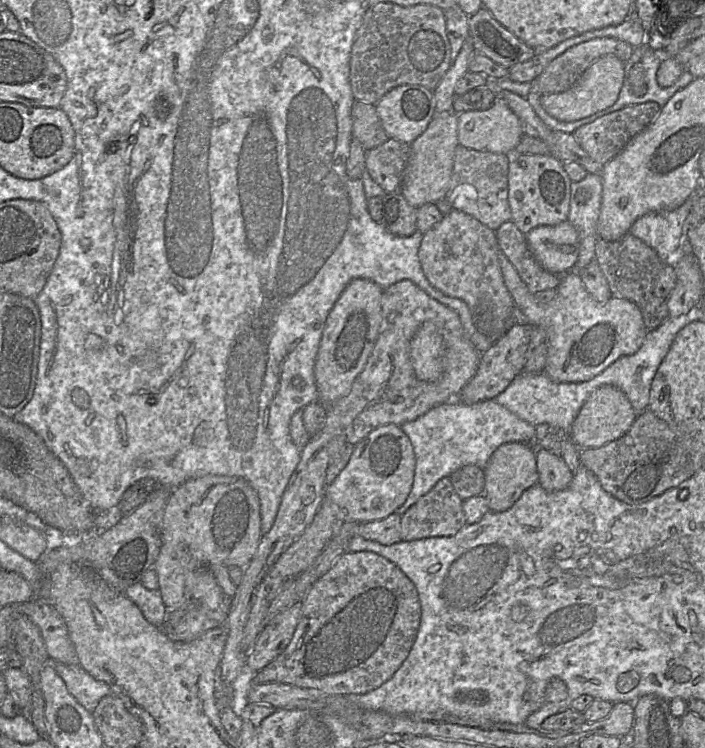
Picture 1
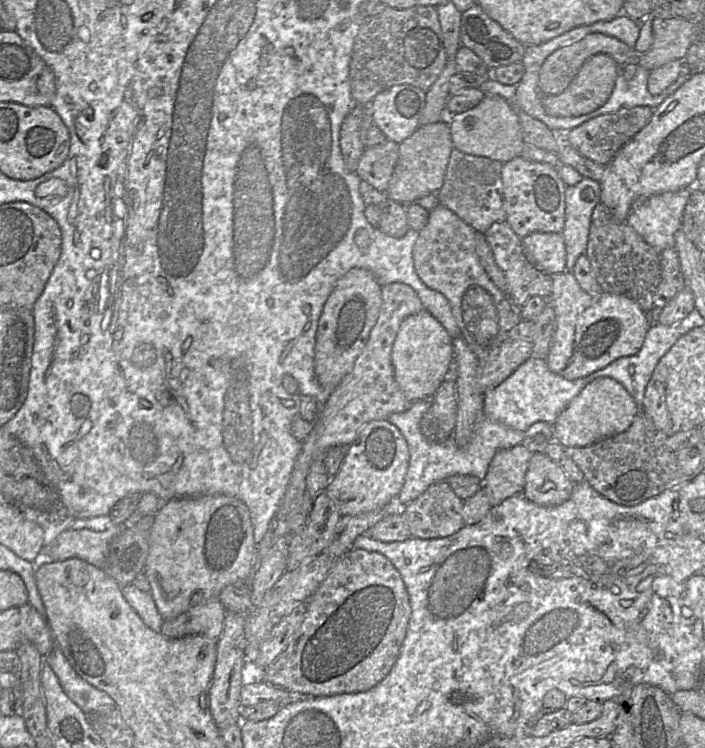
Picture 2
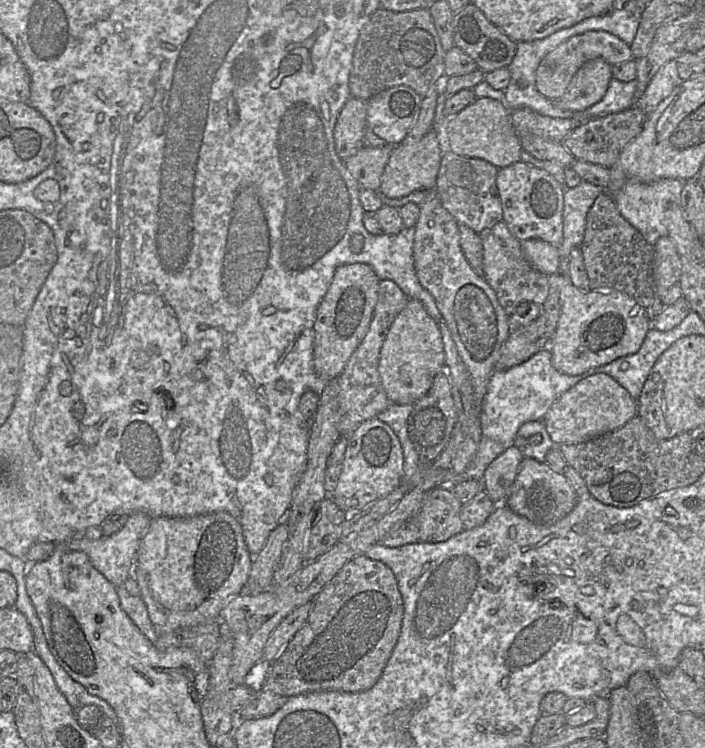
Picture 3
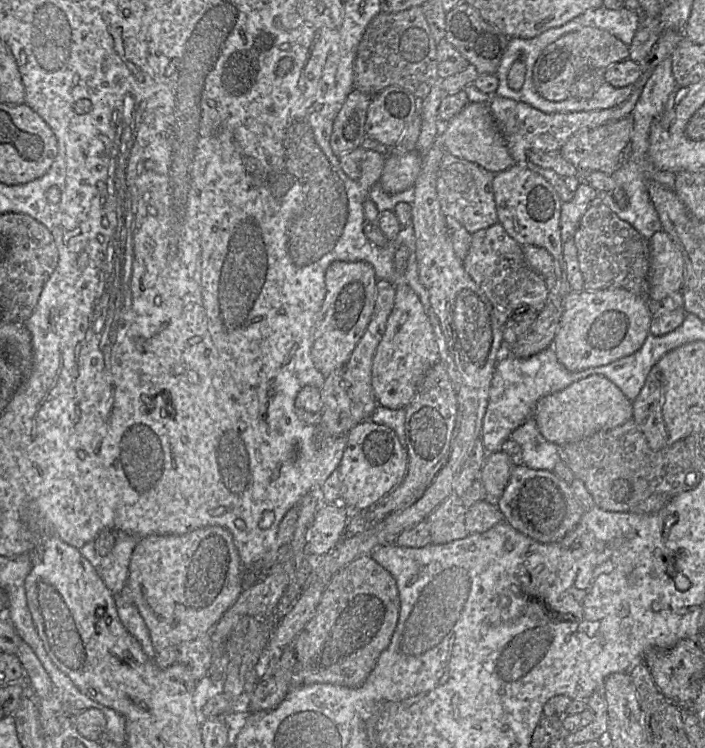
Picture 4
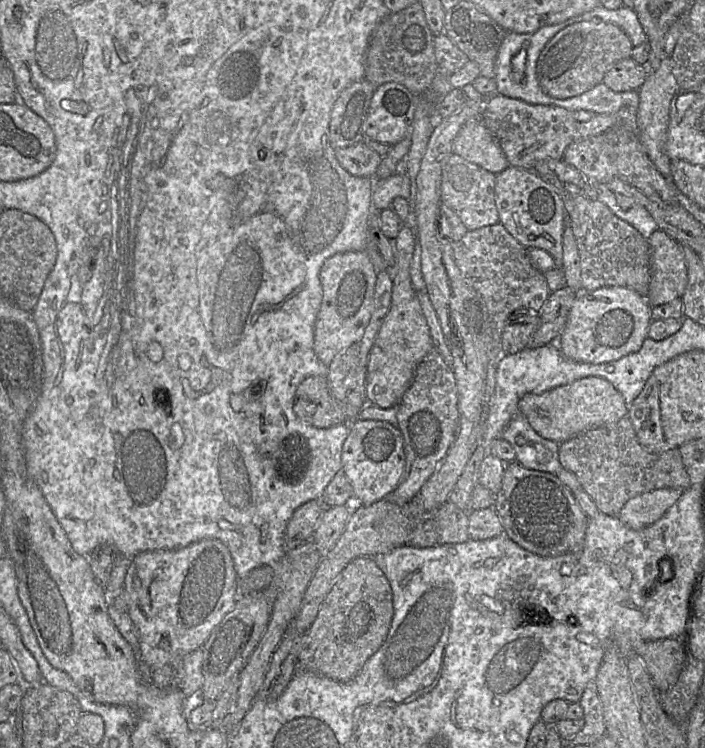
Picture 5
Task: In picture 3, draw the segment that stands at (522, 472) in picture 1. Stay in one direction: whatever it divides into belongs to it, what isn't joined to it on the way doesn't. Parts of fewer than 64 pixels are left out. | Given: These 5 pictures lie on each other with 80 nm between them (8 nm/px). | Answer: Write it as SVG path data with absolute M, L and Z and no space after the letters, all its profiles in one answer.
M512 445L498 455L486 468L482 479L483 489L494 503L500 504L505 501L524 458L522 451Z

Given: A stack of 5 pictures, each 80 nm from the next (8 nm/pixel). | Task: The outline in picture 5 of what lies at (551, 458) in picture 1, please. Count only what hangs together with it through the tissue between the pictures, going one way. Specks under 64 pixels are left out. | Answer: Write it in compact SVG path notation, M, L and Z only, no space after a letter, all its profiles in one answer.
M515 460L505 464L494 509L504 533L523 549L543 557L555 557L581 549L589 518L572 491L552 473L527 469Z

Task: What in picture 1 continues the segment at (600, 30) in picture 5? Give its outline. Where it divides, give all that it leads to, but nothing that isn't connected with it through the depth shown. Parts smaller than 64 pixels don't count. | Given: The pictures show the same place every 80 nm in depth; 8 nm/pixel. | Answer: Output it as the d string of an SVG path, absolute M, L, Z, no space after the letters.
M594 38L570 47L544 67L540 75L530 83L530 90L541 95L561 93L571 88L583 72L597 59L606 55L616 56L620 61L627 61L632 54L633 47L624 41L614 38Z

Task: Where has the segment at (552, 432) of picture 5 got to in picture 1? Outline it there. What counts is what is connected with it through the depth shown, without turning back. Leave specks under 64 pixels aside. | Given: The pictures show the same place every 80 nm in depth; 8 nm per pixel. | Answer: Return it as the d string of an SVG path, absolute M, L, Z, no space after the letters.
M604 385L594 390L581 407L569 432L569 439L579 449L598 448L620 438L632 426L637 417L629 399L619 388Z

